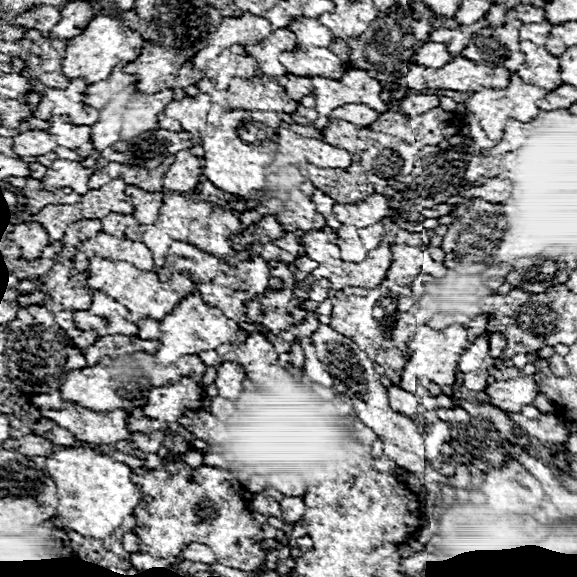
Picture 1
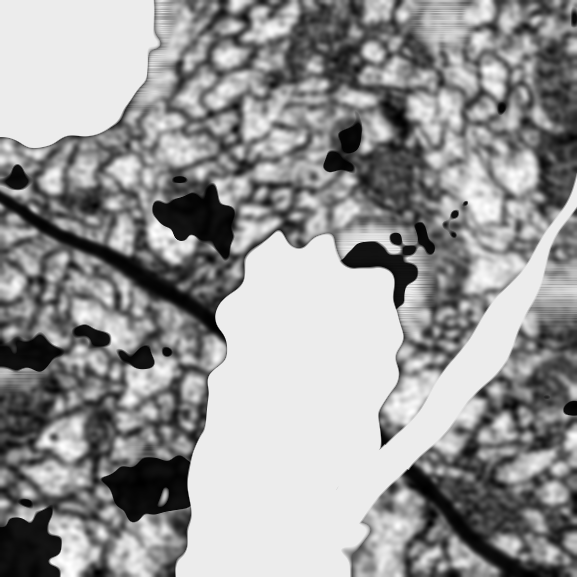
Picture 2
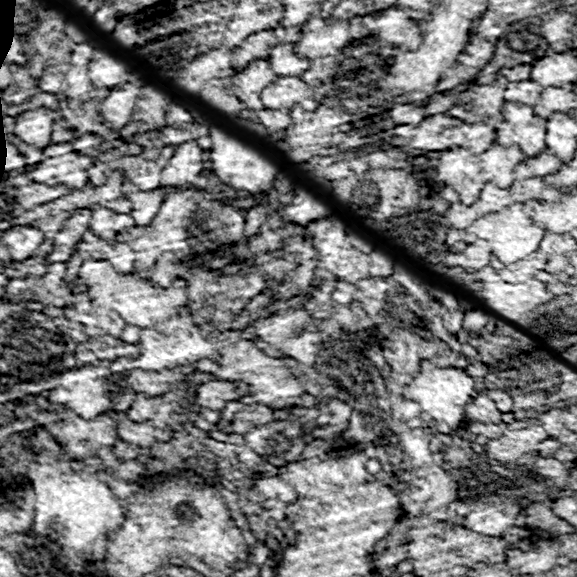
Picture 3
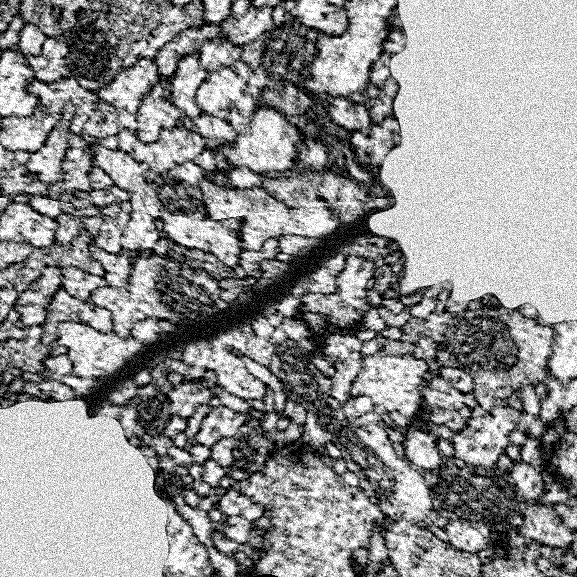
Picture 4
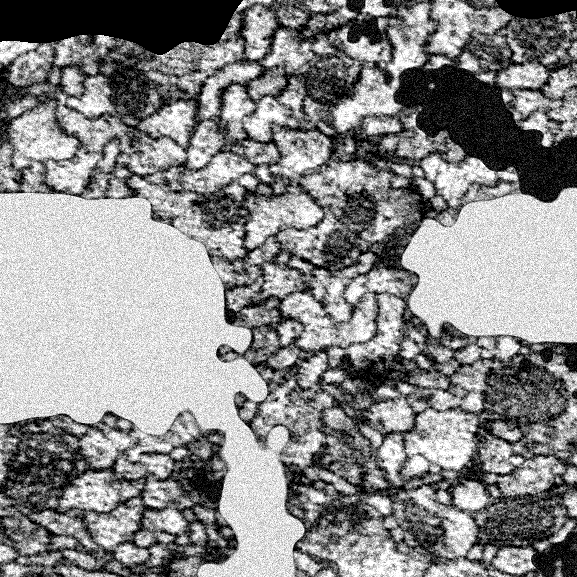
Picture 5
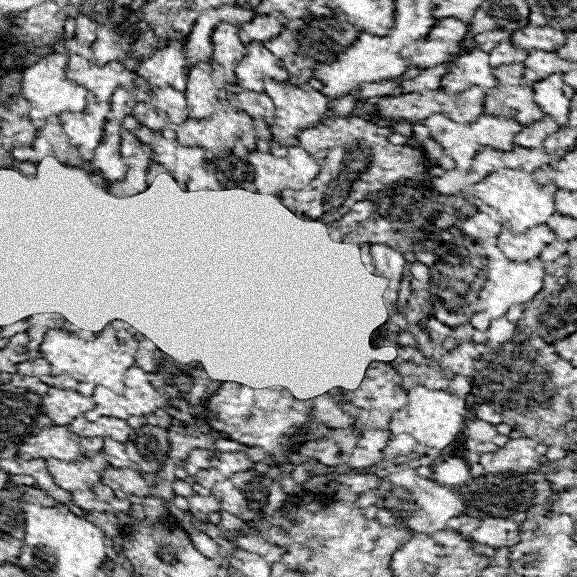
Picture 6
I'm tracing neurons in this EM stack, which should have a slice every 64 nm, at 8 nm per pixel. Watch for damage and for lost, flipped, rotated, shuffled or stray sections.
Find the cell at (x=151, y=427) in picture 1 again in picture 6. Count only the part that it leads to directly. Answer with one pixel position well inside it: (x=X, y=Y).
(x=130, y=483)

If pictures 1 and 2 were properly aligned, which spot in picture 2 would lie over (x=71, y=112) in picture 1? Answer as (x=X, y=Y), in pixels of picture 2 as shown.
(x=7, y=162)

